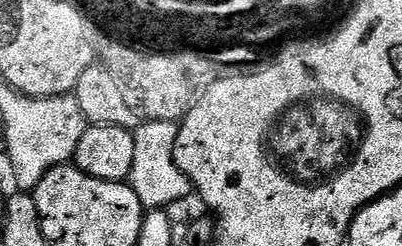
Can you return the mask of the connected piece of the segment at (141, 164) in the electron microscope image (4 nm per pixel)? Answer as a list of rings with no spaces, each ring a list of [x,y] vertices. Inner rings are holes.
[[[148,122],[134,127],[133,133],[133,168],[129,184],[133,192],[137,192],[137,200],[141,200],[144,211],[162,210],[177,200],[189,196],[193,192],[191,181],[177,168],[175,163],[175,141],[179,135],[179,127],[174,122]]]

